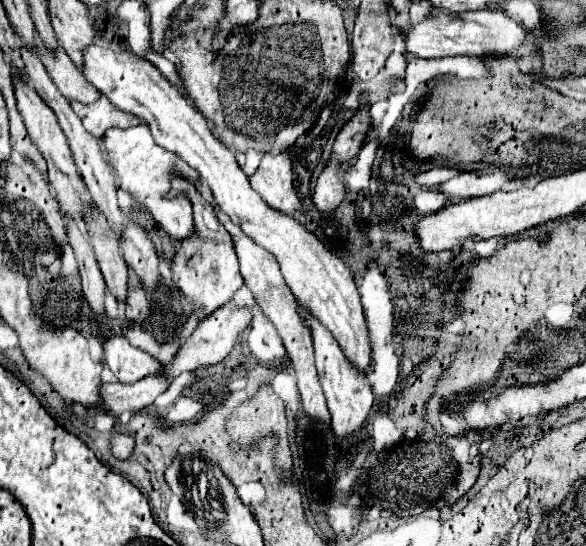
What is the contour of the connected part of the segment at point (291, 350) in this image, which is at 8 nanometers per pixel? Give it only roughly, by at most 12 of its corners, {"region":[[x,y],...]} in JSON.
{"region":[[214,204],[232,234],[246,286],[274,324],[308,418],[330,426],[310,328],[270,252]]}

